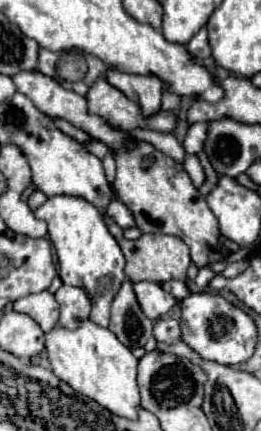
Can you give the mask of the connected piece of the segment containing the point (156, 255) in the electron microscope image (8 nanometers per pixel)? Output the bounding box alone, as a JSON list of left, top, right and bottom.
[103,214,192,283]

